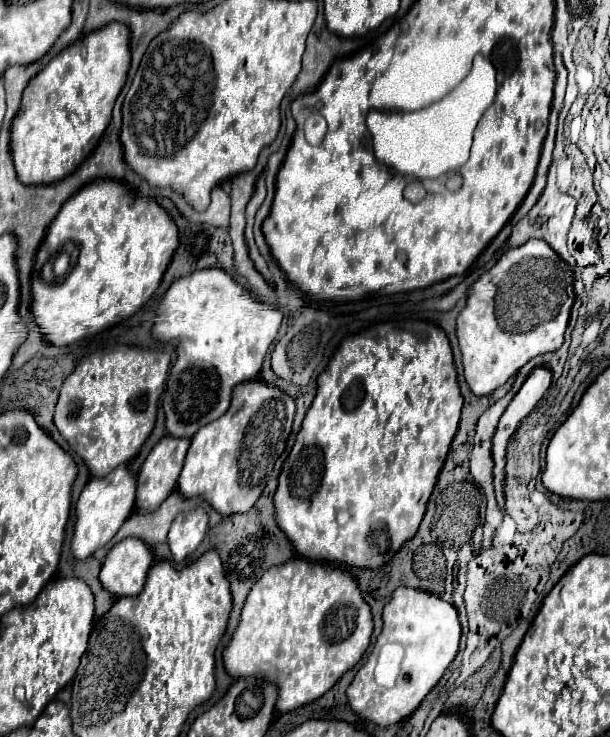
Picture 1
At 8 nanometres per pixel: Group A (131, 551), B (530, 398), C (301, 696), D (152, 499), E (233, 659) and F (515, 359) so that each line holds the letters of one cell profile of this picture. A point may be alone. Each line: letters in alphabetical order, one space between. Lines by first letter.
A
B
C E
D
F

